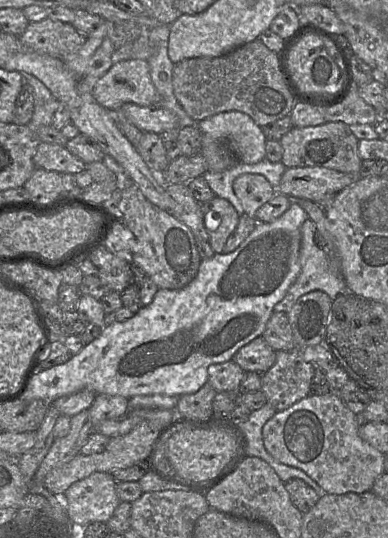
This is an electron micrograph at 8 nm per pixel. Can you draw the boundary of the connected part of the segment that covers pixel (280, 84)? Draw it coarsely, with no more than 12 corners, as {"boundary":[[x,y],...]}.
{"boundary":[[259,38],[175,63],[196,123],[239,111],[262,128],[295,105]]}

